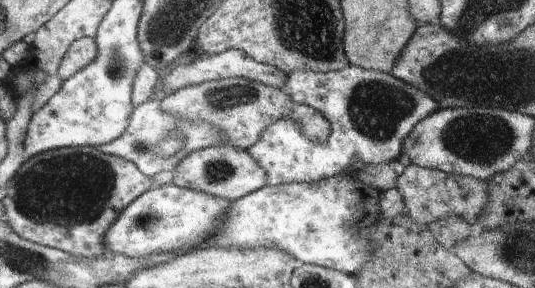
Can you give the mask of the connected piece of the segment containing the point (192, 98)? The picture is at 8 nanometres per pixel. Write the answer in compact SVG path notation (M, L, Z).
M243 77L205 81L167 92L161 97L160 109L179 120L208 122L226 134L223 144L243 150L254 145L266 128L281 119L290 120L303 136L315 143L327 142L330 135L330 122L322 112L312 106L296 103L286 90L268 87Z

